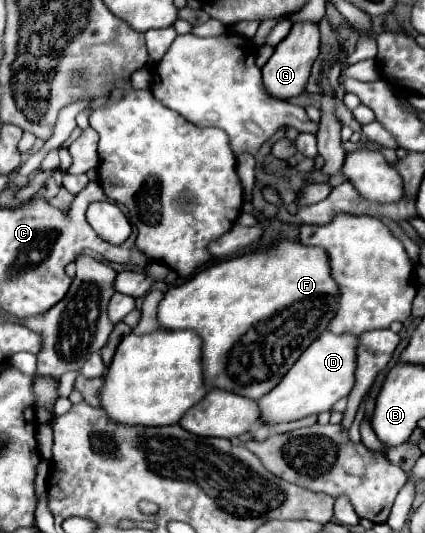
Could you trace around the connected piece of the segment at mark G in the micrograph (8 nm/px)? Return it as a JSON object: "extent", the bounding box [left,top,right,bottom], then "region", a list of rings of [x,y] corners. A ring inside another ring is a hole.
{"extent":[261,22,321,100],"region":[[[313,22],[293,24],[289,36],[281,44],[275,46],[273,56],[261,70],[261,80],[263,80],[265,92],[275,100],[291,100],[291,98],[299,96],[307,86],[313,62],[319,58],[319,52],[321,52],[319,46],[321,46],[321,32],[319,32],[317,24],[313,24]]]}

